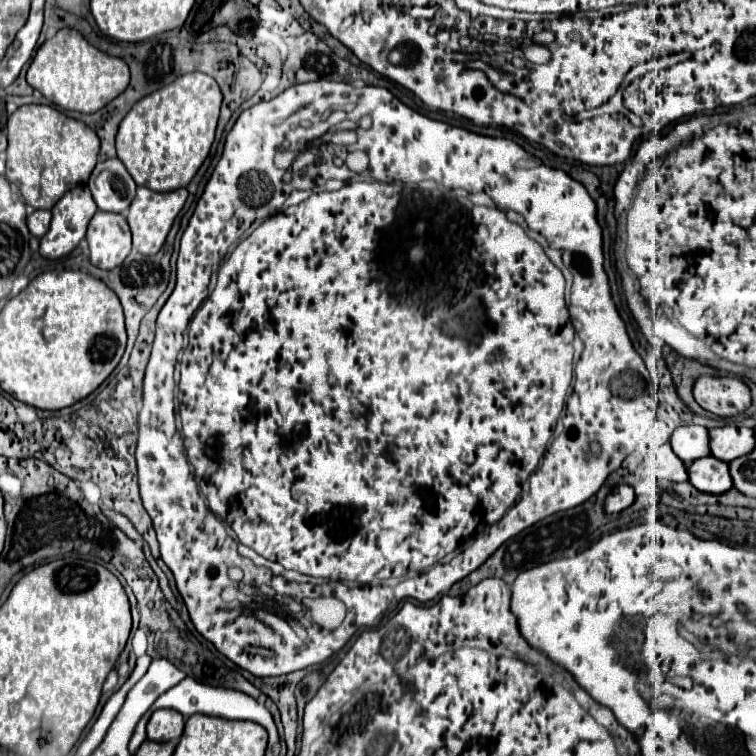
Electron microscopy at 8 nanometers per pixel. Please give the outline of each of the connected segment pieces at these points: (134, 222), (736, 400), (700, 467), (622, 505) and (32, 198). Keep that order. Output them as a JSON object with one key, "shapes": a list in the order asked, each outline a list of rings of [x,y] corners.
{"shapes":[[[[138,188],[136,198],[132,200],[132,204],[128,208],[126,220],[128,220],[128,226],[132,230],[132,244],[140,254],[152,256],[162,248],[162,244],[164,244],[164,240],[172,228],[172,222],[178,216],[178,212],[182,210],[186,198],[188,198],[186,188],[178,188],[178,190],[166,192],[166,194],[152,192],[150,188]]],[[[698,376],[694,382],[696,402],[722,418],[744,412],[750,402],[750,388],[736,376]]],[[[714,456],[694,460],[688,466],[688,480],[696,490],[708,494],[722,494],[732,488],[728,464]]],[[[620,484],[620,486],[612,488],[612,492],[606,496],[606,500],[604,500],[604,512],[606,512],[606,514],[622,512],[622,510],[626,510],[632,502],[634,502],[634,490],[632,490],[632,486]]],[[[20,106],[6,124],[6,178],[16,184],[24,202],[32,208],[50,210],[70,188],[86,184],[100,150],[100,140],[84,122],[68,118],[52,106]]]]}

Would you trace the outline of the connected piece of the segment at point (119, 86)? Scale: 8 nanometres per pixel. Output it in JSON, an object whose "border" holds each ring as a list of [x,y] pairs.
{"border":[[[62,28],[54,38],[46,40],[36,50],[36,56],[26,72],[26,80],[34,90],[40,90],[44,98],[62,110],[98,112],[126,90],[130,82],[130,70],[122,58],[108,56],[88,44],[78,30]]]}

